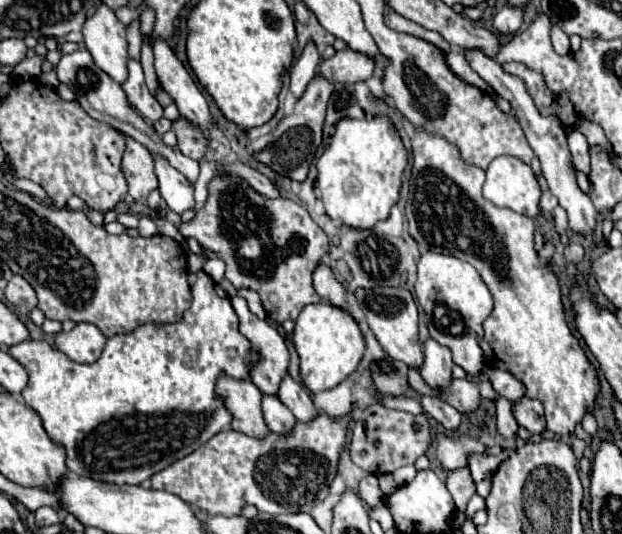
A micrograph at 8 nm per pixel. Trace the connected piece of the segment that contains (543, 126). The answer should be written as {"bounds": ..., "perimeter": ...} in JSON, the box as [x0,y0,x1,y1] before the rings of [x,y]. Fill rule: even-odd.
{"bounds":[466,51,596,235],"perimeter":[[[472,51],[472,53],[466,53],[472,69],[486,81],[492,85],[492,89],[504,97],[506,101],[510,101],[510,105],[514,107],[514,113],[516,117],[520,119],[520,127],[524,129],[524,135],[530,143],[530,147],[534,149],[534,153],[540,157],[540,163],[542,163],[542,175],[544,179],[548,181],[548,187],[552,191],[552,195],[560,201],[560,205],[566,209],[568,213],[568,219],[570,219],[570,229],[578,235],[592,235],[594,233],[594,227],[596,227],[596,209],[590,201],[590,197],[586,193],[580,191],[580,187],[576,185],[576,179],[574,179],[574,163],[572,163],[572,157],[570,157],[570,151],[568,151],[568,145],[566,145],[566,135],[564,135],[564,127],[560,123],[560,119],[554,115],[554,117],[542,117],[532,101],[532,97],[528,95],[528,89],[526,85],[514,77],[514,75],[508,75],[502,71],[502,67],[486,57],[482,51]]]}

